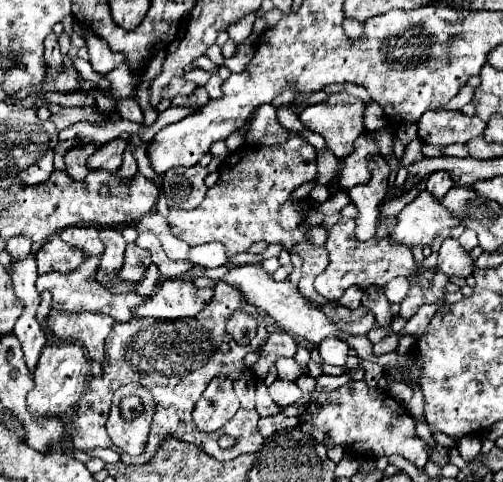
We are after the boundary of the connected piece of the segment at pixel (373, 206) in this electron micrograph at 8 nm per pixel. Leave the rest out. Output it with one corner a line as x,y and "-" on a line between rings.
378,157
378,161
374,163
372,179
366,185
358,185
348,191
352,203
358,209
356,229
354,229
358,241
368,241
376,233
380,205
388,195
388,177
390,177
390,167
384,157

